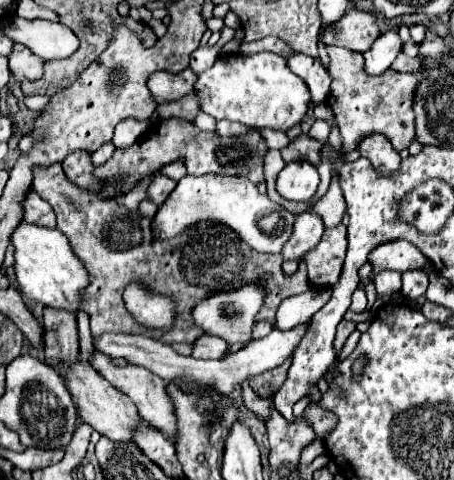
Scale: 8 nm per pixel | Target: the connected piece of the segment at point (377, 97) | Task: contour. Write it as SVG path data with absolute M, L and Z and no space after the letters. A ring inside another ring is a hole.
M329 45L329 75L333 79L331 93L327 97L329 107L333 109L335 121L341 133L341 153L351 153L357 149L359 141L365 135L381 133L385 135L395 151L409 147L415 137L415 115L413 115L413 91L417 85L415 75L401 75L392 69L387 69L379 77L371 77L363 71L363 55L349 51L345 47Z

